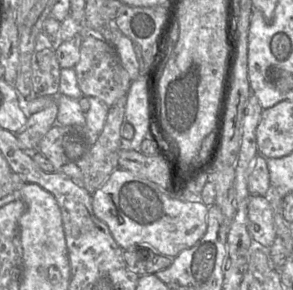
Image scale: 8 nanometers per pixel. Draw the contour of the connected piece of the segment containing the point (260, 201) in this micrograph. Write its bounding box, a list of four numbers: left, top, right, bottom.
[248,195,277,248]

